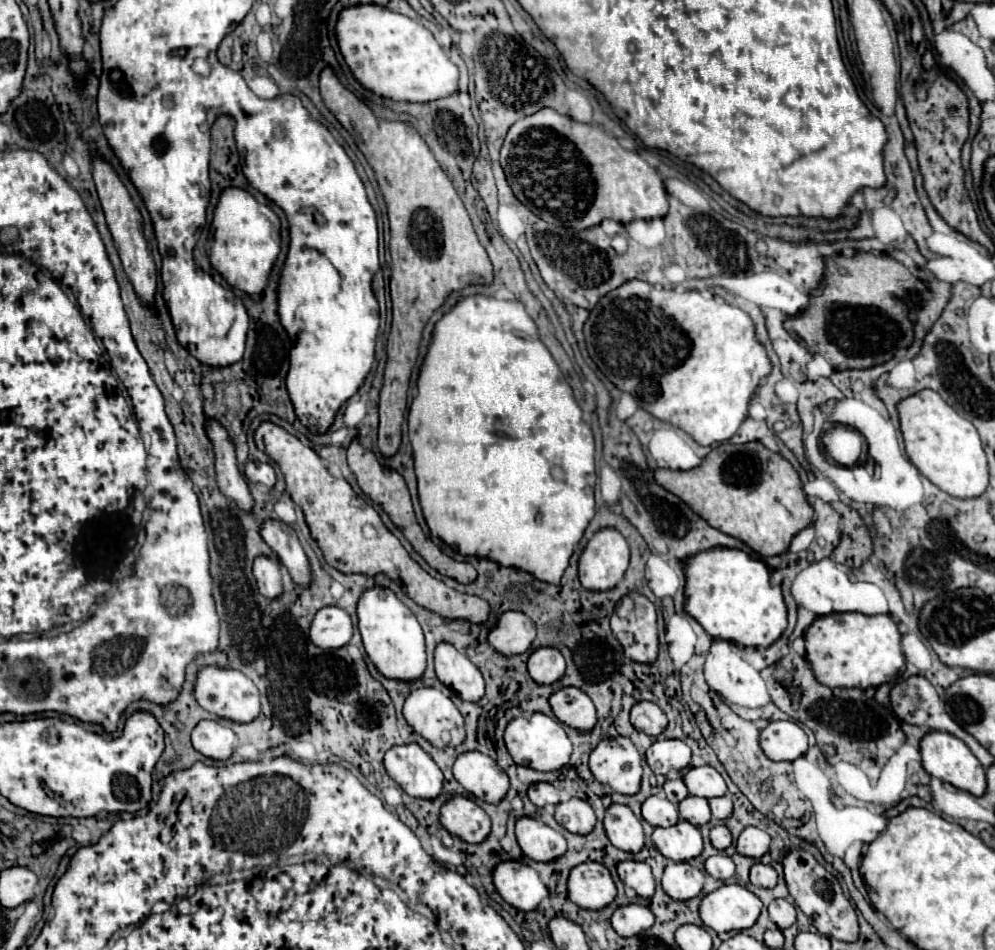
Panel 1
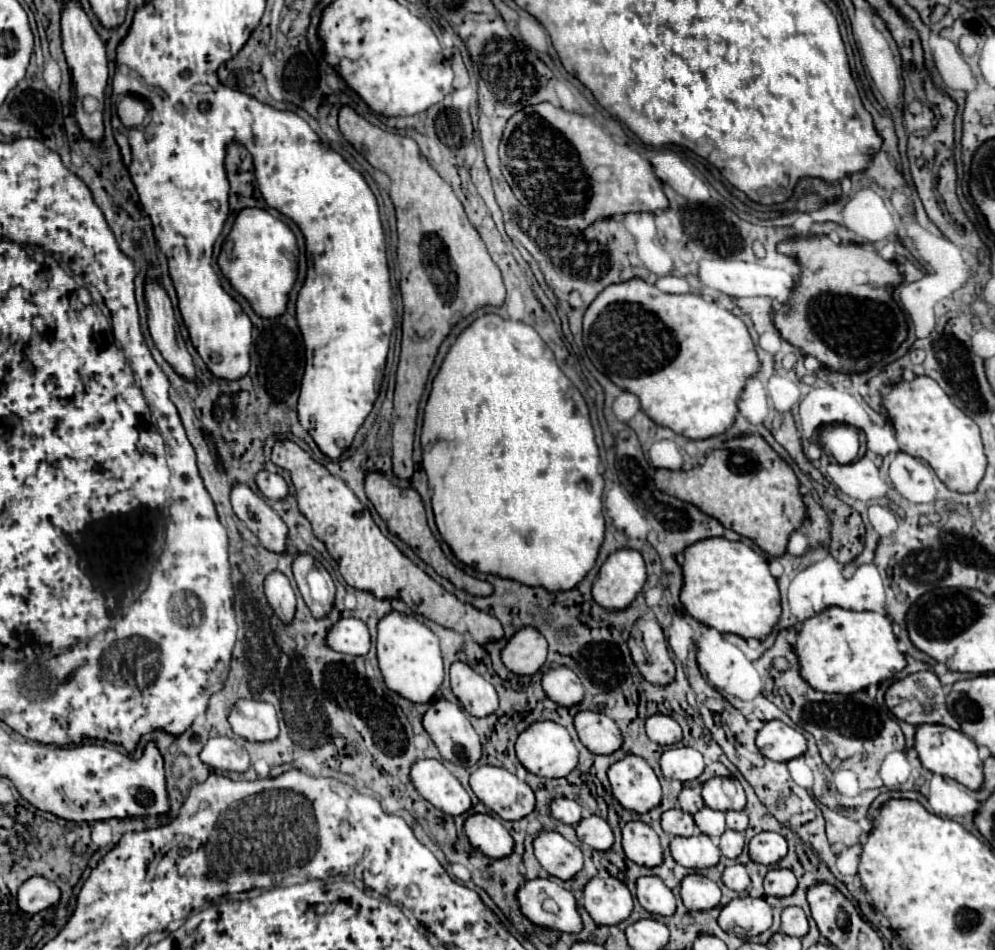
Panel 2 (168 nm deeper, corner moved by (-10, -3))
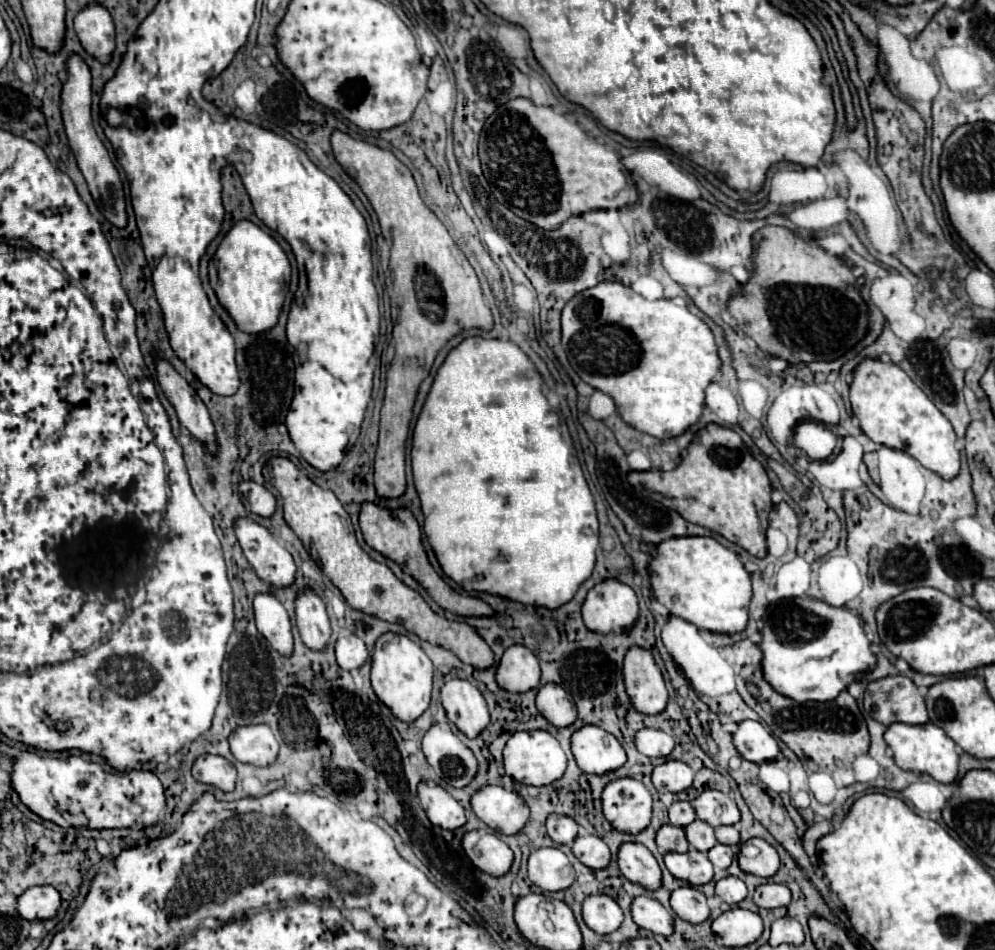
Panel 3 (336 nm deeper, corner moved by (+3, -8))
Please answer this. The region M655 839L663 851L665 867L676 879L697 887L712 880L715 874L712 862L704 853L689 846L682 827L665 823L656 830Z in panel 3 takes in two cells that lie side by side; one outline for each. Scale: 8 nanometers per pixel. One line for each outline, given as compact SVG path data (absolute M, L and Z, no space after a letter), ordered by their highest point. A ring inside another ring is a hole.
M669 822L656 830L656 845L665 852L683 852L689 849L689 843L682 827Z
M689 846L689 849L683 852L665 852L663 855L667 870L676 879L682 879L689 885L703 886L709 883L715 874L708 856L694 847Z

